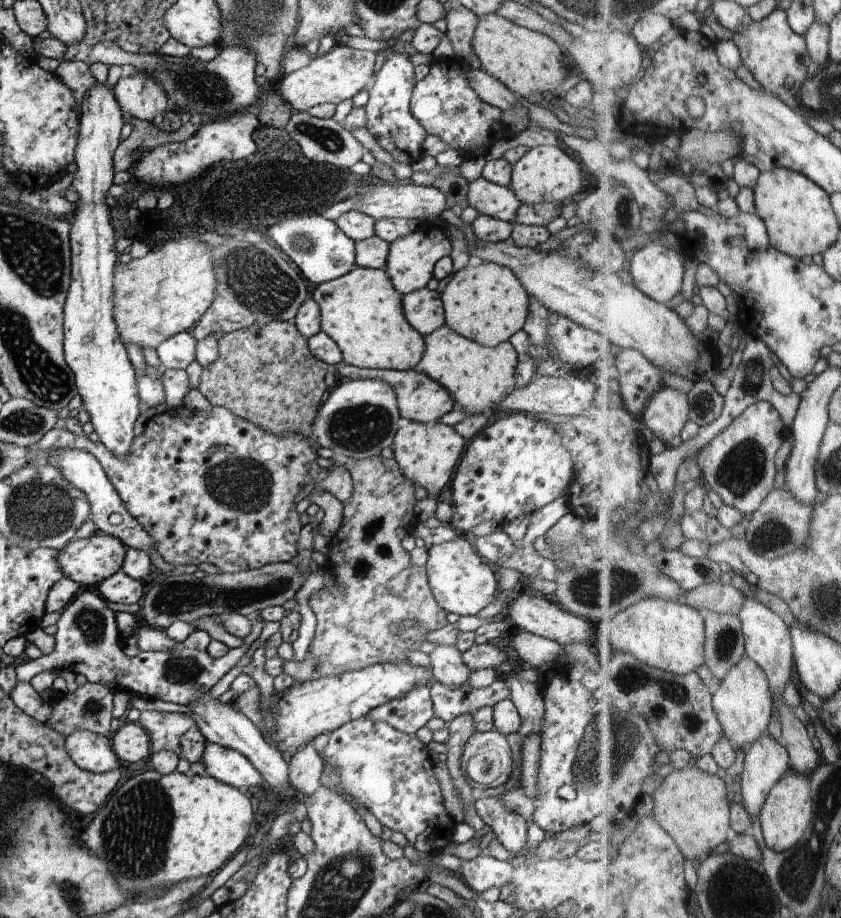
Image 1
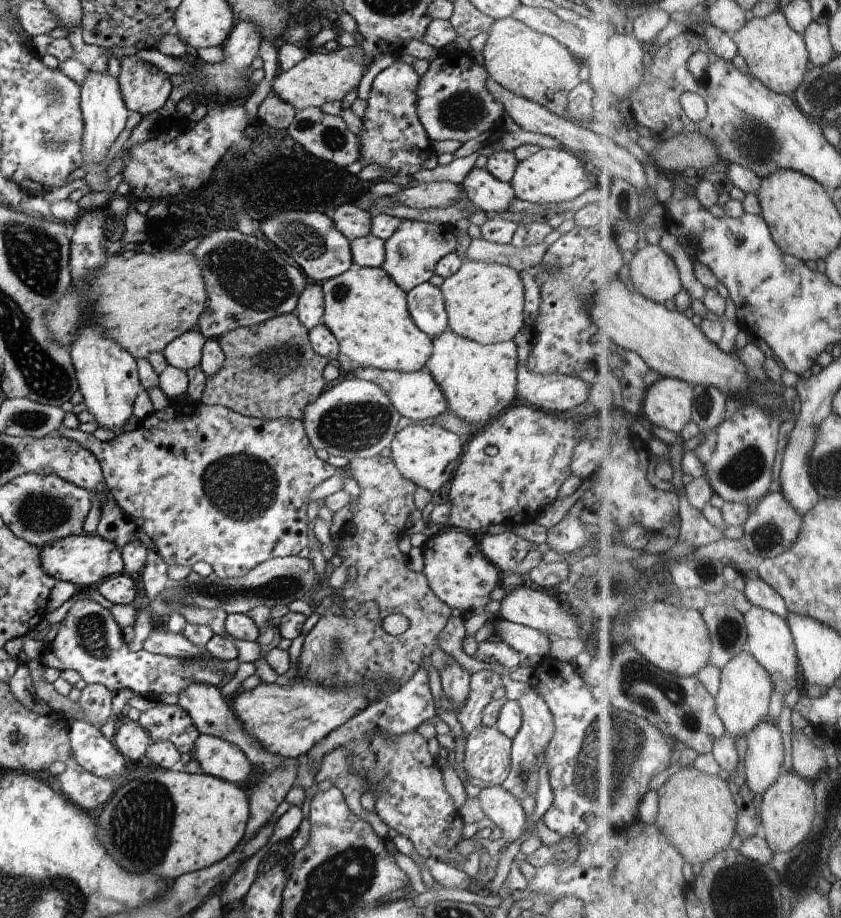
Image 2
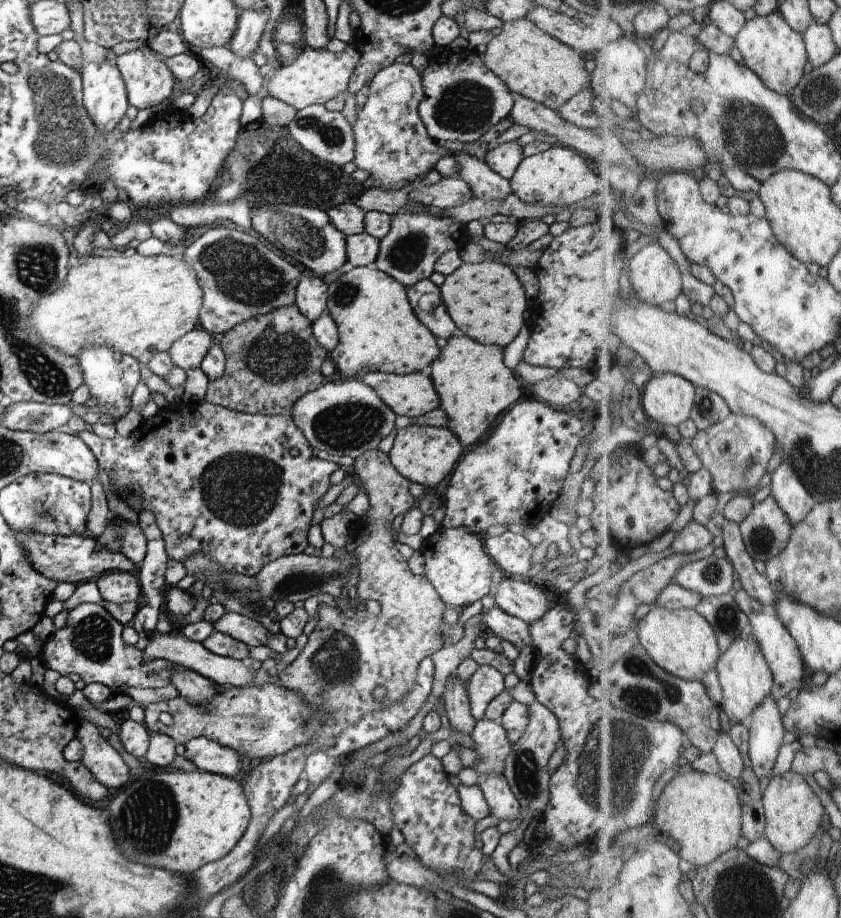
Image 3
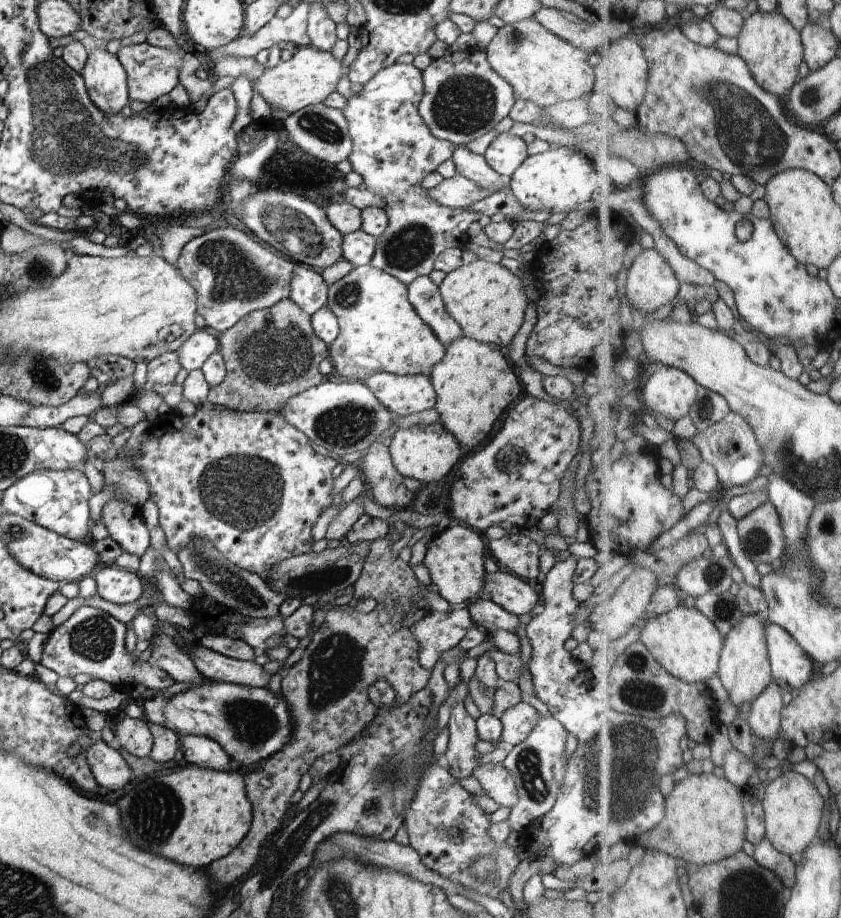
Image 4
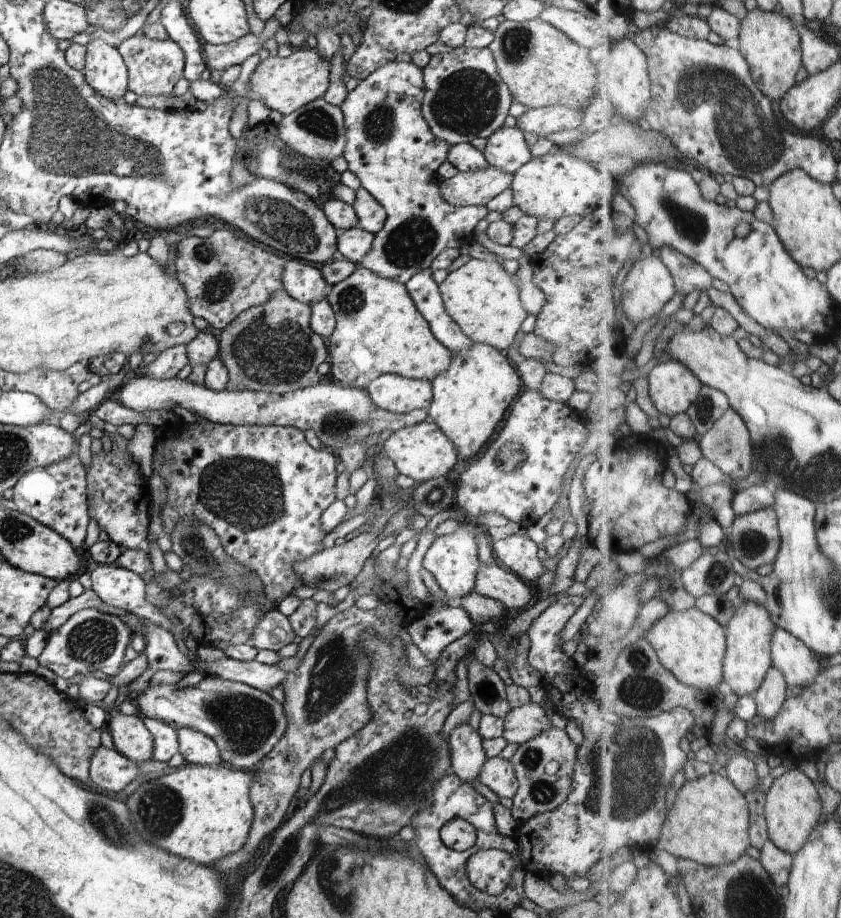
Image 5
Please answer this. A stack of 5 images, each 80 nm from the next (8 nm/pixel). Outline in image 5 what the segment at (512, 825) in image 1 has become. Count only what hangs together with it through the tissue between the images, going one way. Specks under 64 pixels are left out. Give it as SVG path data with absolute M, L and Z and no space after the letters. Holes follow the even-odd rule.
M500 755L488 758L482 767L482 783L491 788L499 797L513 798L516 794L518 779L510 759Z

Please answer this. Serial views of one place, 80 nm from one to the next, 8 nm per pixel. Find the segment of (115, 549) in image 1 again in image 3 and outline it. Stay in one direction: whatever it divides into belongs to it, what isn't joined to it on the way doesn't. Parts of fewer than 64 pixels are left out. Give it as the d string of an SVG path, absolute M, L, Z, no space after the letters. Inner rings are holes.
M31 530L15 531L17 543L21 546L26 560L40 574L57 583L80 584L96 581L106 571L136 573L137 566L122 552L108 550L98 540L88 534L62 536L47 535Z

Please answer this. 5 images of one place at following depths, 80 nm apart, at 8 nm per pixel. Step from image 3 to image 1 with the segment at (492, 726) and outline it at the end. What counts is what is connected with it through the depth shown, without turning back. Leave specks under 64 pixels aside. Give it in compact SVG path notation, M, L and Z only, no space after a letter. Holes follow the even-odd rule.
M495 728L486 732L474 731L463 748L461 771L484 786L505 783L513 771L509 740Z

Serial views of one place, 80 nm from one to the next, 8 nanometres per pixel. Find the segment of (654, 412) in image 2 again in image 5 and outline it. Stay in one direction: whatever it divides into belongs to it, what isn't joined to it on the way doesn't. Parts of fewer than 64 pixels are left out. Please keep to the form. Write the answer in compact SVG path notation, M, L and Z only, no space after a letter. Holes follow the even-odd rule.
M676 358L656 365L649 380L654 404L670 417L688 413L707 385L693 368Z

